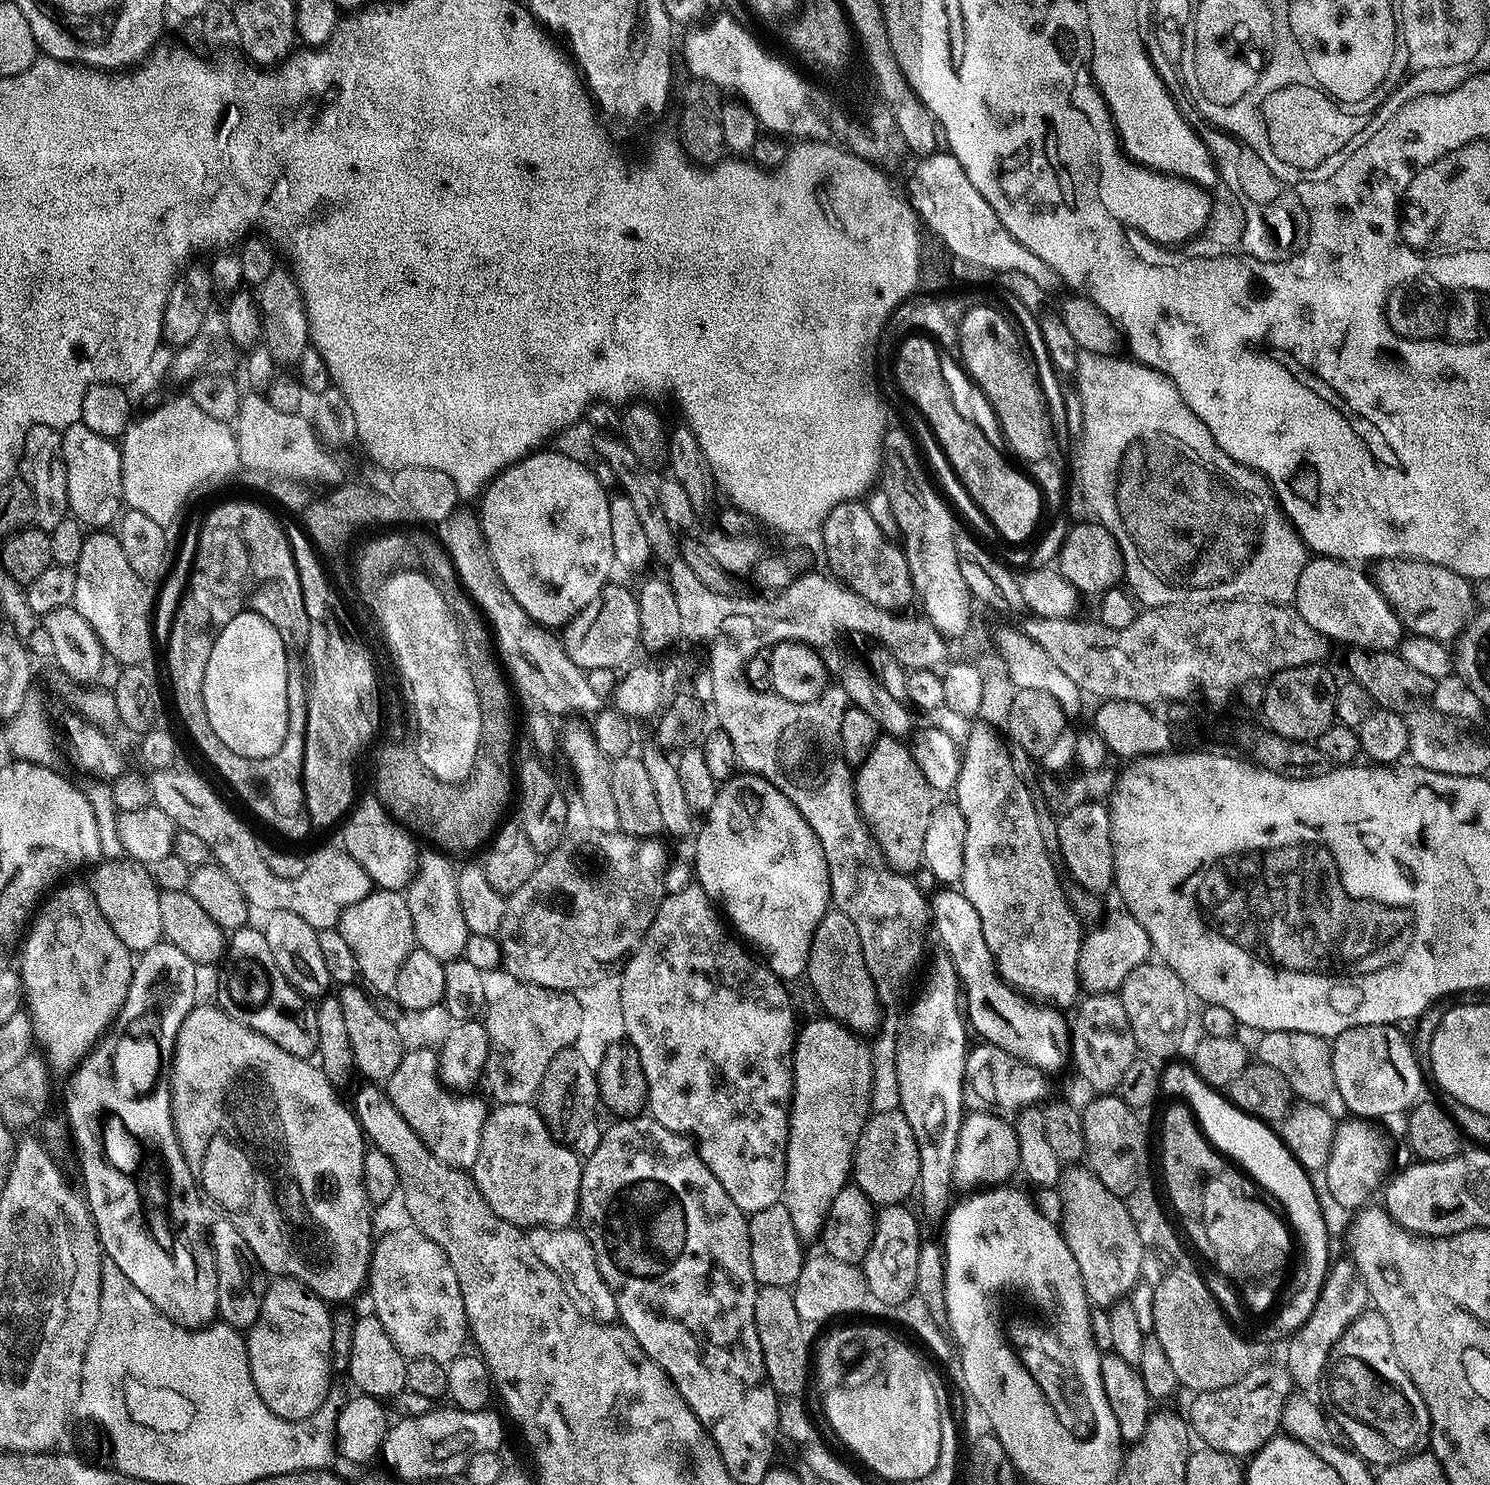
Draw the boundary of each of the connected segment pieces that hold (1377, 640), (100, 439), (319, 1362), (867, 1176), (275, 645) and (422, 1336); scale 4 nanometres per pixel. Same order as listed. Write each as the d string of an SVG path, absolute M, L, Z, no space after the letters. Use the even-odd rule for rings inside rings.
M1316 556L1309 559L1308 565L1302 570L1298 578L1296 587L1296 598L1294 607L1318 634L1328 637L1329 641L1340 644L1352 644L1356 650L1394 650L1399 647L1402 639L1402 625L1397 618L1396 612L1385 602L1385 598L1380 593L1371 579L1368 580L1359 572L1359 567L1343 560L1333 560L1331 556Z
M71 424L60 432L60 457L66 466L68 510L81 524L92 530L104 530L122 512L122 466L120 448L109 437L94 434L90 426Z
M291 1278L273 1279L264 1295L262 1310L258 1314L258 1318L252 1324L252 1327L247 1329L246 1343L248 1346L248 1361L252 1371L252 1381L258 1390L260 1400L266 1402L266 1406L275 1416L283 1420L307 1420L309 1416L312 1416L318 1410L318 1406L322 1406L322 1402L328 1397L329 1388L333 1387L334 1384L334 1380L332 1380L332 1375L334 1375L332 1366L332 1318L329 1305L321 1300L319 1296L314 1295L311 1288L307 1288L300 1281Z
M900 1109L890 1111L875 1111L871 1113L865 1121L862 1131L859 1134L859 1140L856 1143L856 1150L853 1156L853 1179L857 1187L861 1188L866 1194L868 1200L873 1205L886 1206L903 1203L906 1196L917 1189L921 1170L921 1154L917 1139L914 1138L914 1132L910 1127L910 1122Z
M241 610L236 613L232 621L227 624L218 634L218 638L214 642L214 650L210 650L210 662L206 662L206 682L204 683L204 705L206 706L206 714L210 718L210 726L214 730L214 734L218 734L218 738L222 738L222 742L226 742L226 746L230 746L230 750L234 750L234 754L242 754L246 758L266 758L270 754L274 754L283 744L283 739L287 737L287 658L286 650L282 638L279 637L278 630L274 630L274 626L270 626L270 622L266 622L266 618L262 618L258 613L251 610Z
M405 1226L388 1232L375 1241L372 1262L368 1266L367 1291L372 1291L371 1311L386 1326L386 1334L396 1343L405 1357L421 1356L441 1362L453 1360L465 1351L464 1340L469 1339L468 1319L462 1302L462 1290L458 1286L458 1274L446 1258L446 1254L426 1234L416 1228Z

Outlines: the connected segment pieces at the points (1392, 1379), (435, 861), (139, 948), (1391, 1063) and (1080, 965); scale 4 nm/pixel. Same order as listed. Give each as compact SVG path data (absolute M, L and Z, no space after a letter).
M1365 1310L1345 1328L1328 1356L1323 1392L1327 1415L1339 1431L1344 1431L1351 1451L1369 1465L1387 1466L1421 1451L1429 1443L1432 1415L1426 1410L1422 1394L1402 1370L1402 1362L1394 1354L1390 1326L1386 1326L1380 1312Z
M439 850L431 851L419 853L416 875L412 877L412 882L406 889L410 922L414 926L416 935L415 943L422 950L426 950L426 954L434 954L434 958L439 960L445 962L458 960L464 955L464 947L470 935L466 922L462 919L462 906L458 902L458 886L456 885L458 872L457 869L452 869L452 864L448 861L451 859L445 853Z
M131 858L119 859L105 859L95 869L97 872L90 879L90 887L96 895L98 910L102 910L106 922L110 922L110 930L114 930L118 938L122 938L122 942L133 954L139 954L150 950L150 946L161 943L164 934L162 914L158 911L161 891L145 865L138 864Z
M1371 1024L1370 1026L1358 1026L1346 1030L1342 1035L1331 1041L1332 1061L1334 1062L1334 1082L1336 1094L1342 1098L1345 1106L1351 1111L1351 1115L1367 1120L1375 1120L1380 1116L1392 1116L1411 1109L1421 1097L1422 1069L1416 1061L1416 1053L1412 1051L1409 1037L1400 1032L1394 1024Z
M1130 915L1112 916L1100 930L1098 929L1093 929L1094 932L1089 936L1087 933L1081 939L1076 963L1079 987L1089 996L1115 993L1130 974L1130 970L1145 963L1153 955L1152 943L1146 930L1142 930L1140 923Z

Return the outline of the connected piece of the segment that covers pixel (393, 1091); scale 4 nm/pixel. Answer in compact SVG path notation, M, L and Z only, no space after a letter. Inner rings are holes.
M432 1048L405 1051L398 1070L386 1081L386 1091L394 1110L398 1110L410 1130L414 1130L440 1164L471 1170L478 1158L478 1142L489 1109L484 1108L482 1101L471 1100L471 1095L460 1097L445 1090L438 1077L438 1056Z

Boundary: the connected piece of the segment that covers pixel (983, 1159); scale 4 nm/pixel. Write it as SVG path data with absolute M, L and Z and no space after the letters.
M992 1110L985 1111L969 1111L964 1119L960 1122L960 1133L956 1142L956 1157L954 1158L952 1166L952 1180L955 1183L960 1183L964 1188L974 1188L976 1190L980 1187L979 1184L986 1184L982 1186L1000 1186L1008 1180L1012 1175L1017 1175L1020 1167L1020 1155L1018 1154L1018 1140L1016 1138L1015 1127L1011 1123L1008 1124L1004 1120L1003 1115L997 1114Z

